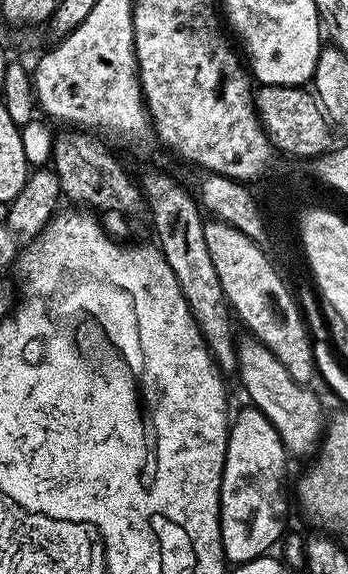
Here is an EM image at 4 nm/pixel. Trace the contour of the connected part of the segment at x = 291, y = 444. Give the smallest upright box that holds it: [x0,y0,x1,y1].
[237,335,327,458]

